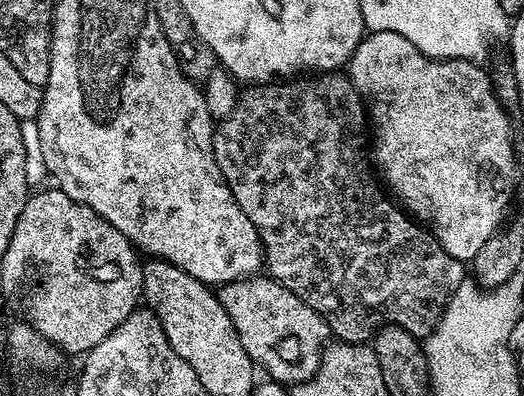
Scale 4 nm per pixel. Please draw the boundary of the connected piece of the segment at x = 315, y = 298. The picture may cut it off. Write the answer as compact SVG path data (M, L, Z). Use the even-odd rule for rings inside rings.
M334 71L314 76L312 80L313 86L310 89L246 88L238 96L237 106L231 111L231 115L224 118L213 131L219 171L227 187L231 187L239 207L243 207L243 215L247 215L247 219L251 219L251 223L257 228L263 261L273 280L287 287L287 291L291 291L299 299L303 299L306 305L310 305L329 324L329 332L337 341L369 343L385 325L399 325L411 335L424 339L432 333L441 316L445 314L454 291L467 280L466 262L447 255L447 251L443 251L437 238L424 225L414 220L406 210L394 204L387 196L386 190L379 184L367 156L367 110L348 76L344 72Z

